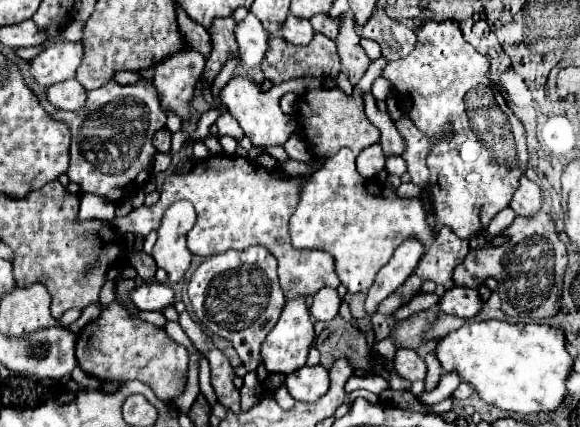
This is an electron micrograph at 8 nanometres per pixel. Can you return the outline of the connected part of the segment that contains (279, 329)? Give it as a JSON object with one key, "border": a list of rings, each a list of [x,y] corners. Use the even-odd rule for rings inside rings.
{"border":[[[294,297],[292,301],[286,301],[278,323],[274,325],[274,329],[268,333],[266,341],[262,343],[262,361],[270,373],[286,373],[288,375],[306,363],[312,341],[314,341],[314,323],[308,313],[306,299]]]}

